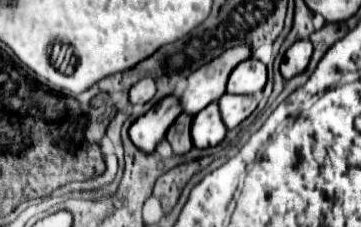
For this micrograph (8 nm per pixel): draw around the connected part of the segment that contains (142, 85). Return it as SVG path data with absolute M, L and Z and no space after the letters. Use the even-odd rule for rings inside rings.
M141 78L129 92L129 100L131 104L147 104L157 92L155 80L153 78Z

